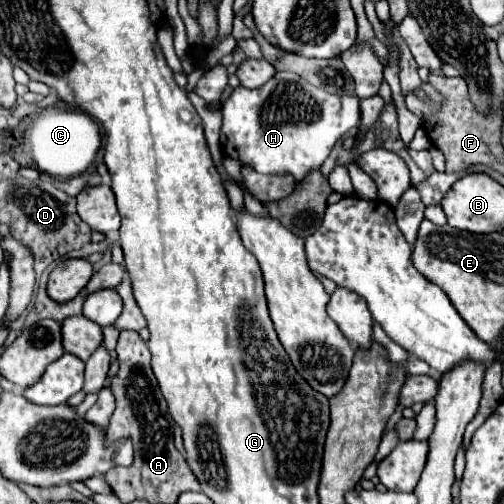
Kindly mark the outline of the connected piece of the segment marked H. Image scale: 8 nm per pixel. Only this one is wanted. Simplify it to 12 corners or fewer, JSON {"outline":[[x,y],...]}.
{"outline":[[281,71],[223,103],[221,151],[295,185],[361,121]]}

